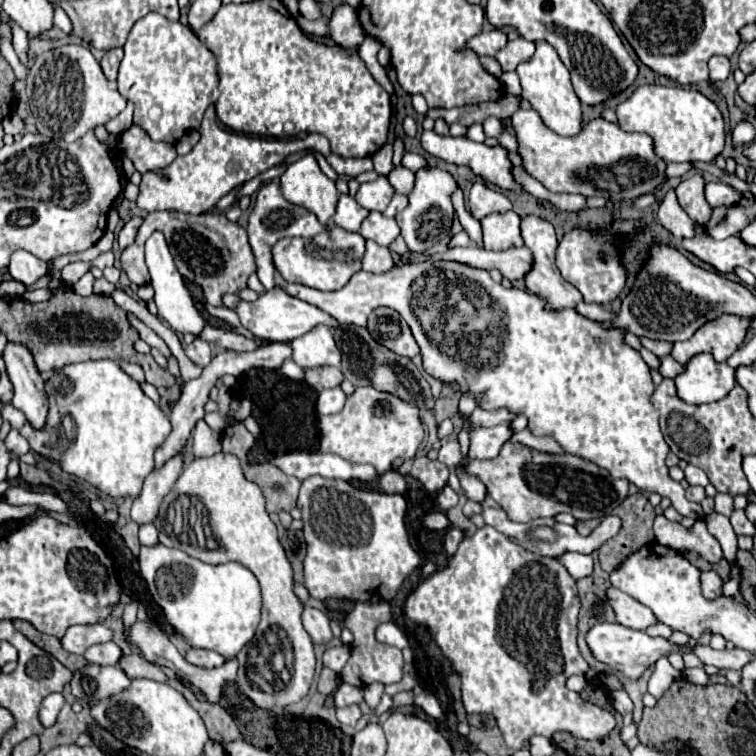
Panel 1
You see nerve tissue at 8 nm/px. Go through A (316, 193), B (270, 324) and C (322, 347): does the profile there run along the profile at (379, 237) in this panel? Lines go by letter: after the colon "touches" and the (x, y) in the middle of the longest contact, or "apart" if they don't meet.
A: apart
B: apart
C: apart

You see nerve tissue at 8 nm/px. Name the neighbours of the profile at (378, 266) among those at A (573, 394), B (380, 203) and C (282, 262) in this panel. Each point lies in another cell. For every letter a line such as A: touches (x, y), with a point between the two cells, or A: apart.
A: touches (379, 274)
B: apart
C: touches (363, 255)

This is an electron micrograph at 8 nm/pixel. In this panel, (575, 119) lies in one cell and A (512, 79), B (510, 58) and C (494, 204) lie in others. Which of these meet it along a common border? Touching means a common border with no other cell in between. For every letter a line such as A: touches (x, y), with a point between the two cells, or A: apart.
A: touches (519, 82)
B: touches (531, 57)
C: apart

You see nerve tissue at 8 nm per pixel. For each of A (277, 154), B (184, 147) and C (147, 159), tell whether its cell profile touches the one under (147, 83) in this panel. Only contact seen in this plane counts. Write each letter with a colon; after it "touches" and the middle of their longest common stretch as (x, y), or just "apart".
A: touches (203, 115)
B: touches (184, 134)
C: touches (149, 135)

